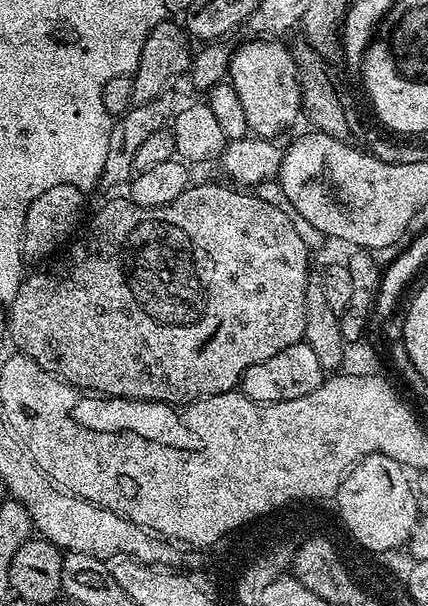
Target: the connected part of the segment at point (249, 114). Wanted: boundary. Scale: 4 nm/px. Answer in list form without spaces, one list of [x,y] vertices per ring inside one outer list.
[[[252,38],[249,44],[233,51],[228,66],[232,89],[242,102],[246,114],[248,131],[256,138],[276,138],[287,124],[292,124],[302,112],[300,102],[300,77],[292,53],[280,45],[276,38]]]

